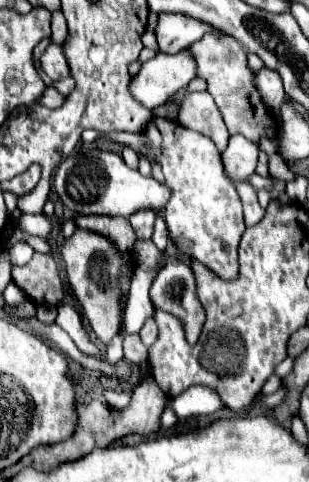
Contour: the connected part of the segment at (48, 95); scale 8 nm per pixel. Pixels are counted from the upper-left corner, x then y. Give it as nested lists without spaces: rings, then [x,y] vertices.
[[[47,87],[43,91],[43,95],[37,99],[37,103],[45,105],[45,107],[59,107],[59,105],[63,105],[63,101],[65,101],[65,97],[59,97],[59,93],[55,93],[55,89],[51,89],[51,87]]]

